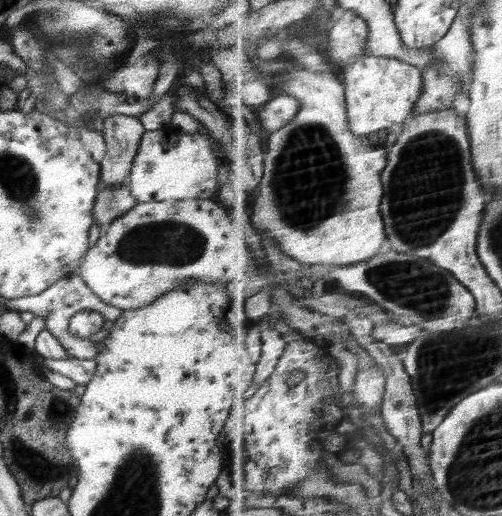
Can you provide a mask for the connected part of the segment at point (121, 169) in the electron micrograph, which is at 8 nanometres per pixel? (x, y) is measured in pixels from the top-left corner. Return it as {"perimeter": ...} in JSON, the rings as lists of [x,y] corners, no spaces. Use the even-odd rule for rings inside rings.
{"perimeter":[[[115,113],[98,121],[106,153],[100,166],[100,177],[107,187],[121,187],[128,183],[129,171],[139,141],[145,129],[139,117]]]}

